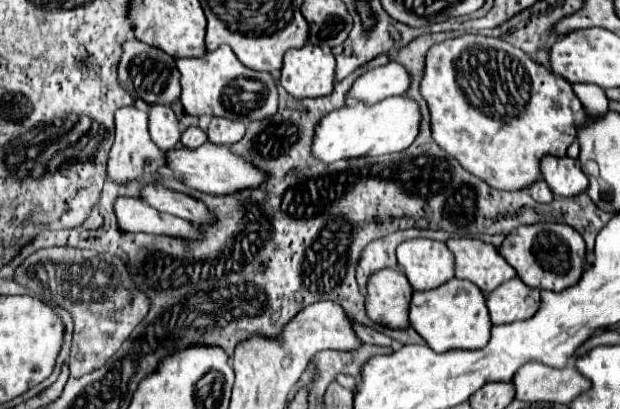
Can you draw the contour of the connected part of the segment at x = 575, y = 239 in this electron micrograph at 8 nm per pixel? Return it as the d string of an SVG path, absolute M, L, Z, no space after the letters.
M537 223L537 225L523 225L503 241L499 253L505 261L517 269L517 275L529 285L537 289L549 291L565 291L579 283L585 271L585 243L579 231L567 227L563 223Z

